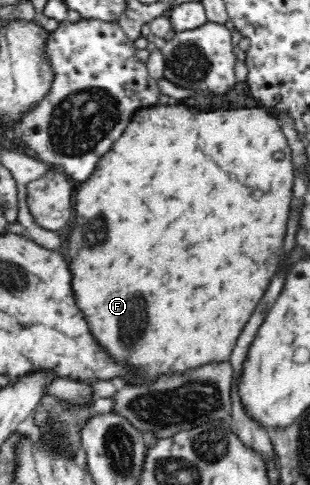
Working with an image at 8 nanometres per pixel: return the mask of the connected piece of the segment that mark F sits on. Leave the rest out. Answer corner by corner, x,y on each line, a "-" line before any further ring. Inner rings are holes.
155,106
155,108
143,107
136,110
132,115
131,122
128,122
127,128
123,131
123,134
115,140
111,152
107,151
105,156
102,156
95,166
95,172
85,181
77,185
75,192
75,228
69,236
68,254
71,258
69,263
70,273
73,276
73,296
75,296
75,304
77,308
85,314
85,320
89,324
89,330
91,334
95,336
97,344
103,348
103,350
111,350
111,358
115,360
115,364
127,364
131,366
133,370
133,376
128,380
119,380
118,384
122,386
135,385
141,386
141,384
147,384
147,382
153,382
155,378
159,378
161,374
165,376
175,376
175,374
183,374
191,368
197,368
197,366
205,366
205,364
211,364
211,362
225,362
229,360
231,352
233,352
233,346
241,334
241,330
245,328
245,322
251,318
255,306
259,304
261,300
261,294
269,288
269,282
271,278
275,276
277,268
273,264
279,262
283,250
279,250
283,246
283,238
285,238
285,230
287,230
287,216
291,212
291,196
293,196
293,164
291,164
291,148
277,124
277,118
269,114
269,110
265,108
241,108
241,110
221,110
221,112
197,112
197,110
191,110
191,108
185,108
185,106

